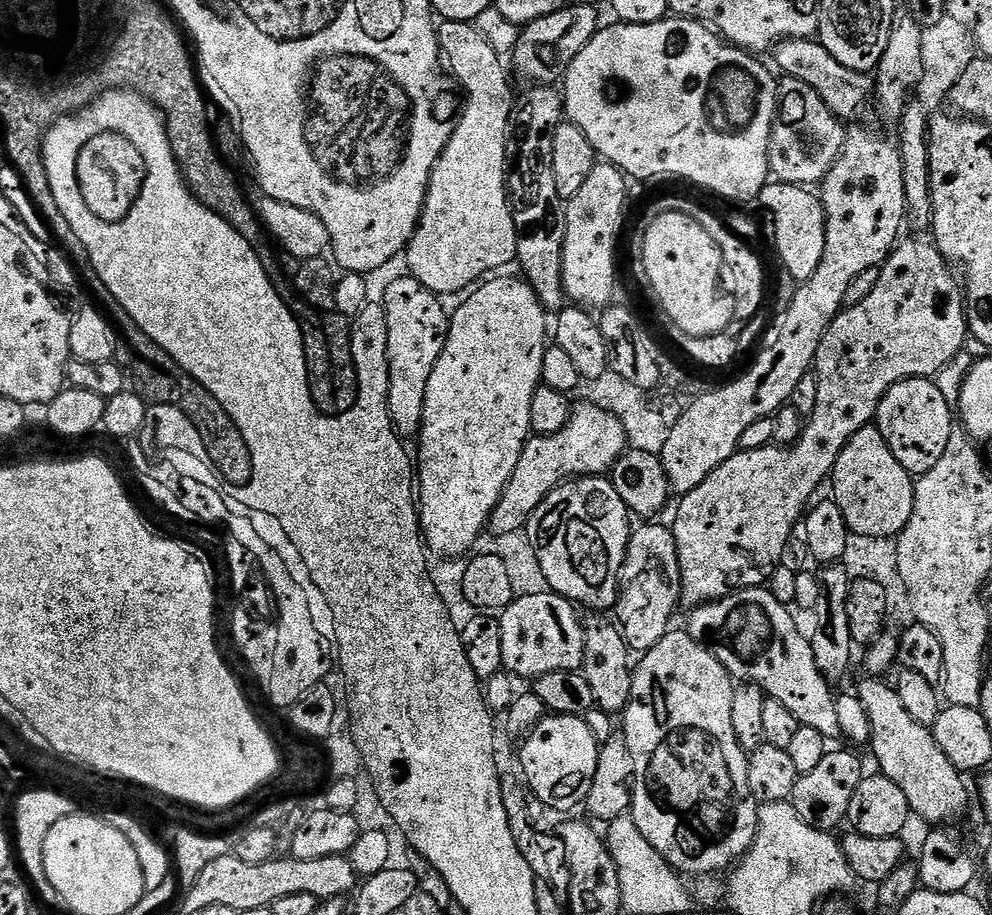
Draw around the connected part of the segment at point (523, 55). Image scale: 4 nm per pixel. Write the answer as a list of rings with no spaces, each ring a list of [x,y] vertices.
[[[588,4],[565,6],[554,14],[538,18],[521,31],[524,33],[516,40],[516,64],[521,74],[540,86],[563,81],[570,62],[574,62],[580,51],[596,37],[601,24],[599,14]]]

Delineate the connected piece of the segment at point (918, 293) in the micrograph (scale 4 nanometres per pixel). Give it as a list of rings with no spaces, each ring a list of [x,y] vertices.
[[[901,239],[896,247],[888,254],[888,259],[884,261],[880,268],[880,277],[874,286],[874,290],[870,290],[870,294],[866,294],[866,298],[862,298],[862,302],[847,305],[834,318],[834,322],[830,322],[830,326],[826,330],[826,334],[822,338],[822,342],[818,346],[818,354],[816,355],[816,363],[814,365],[814,375],[816,385],[818,386],[818,402],[814,406],[812,415],[807,417],[806,423],[800,437],[796,443],[791,446],[769,446],[767,448],[759,448],[758,450],[740,450],[736,455],[731,456],[722,466],[718,466],[711,474],[693,492],[683,493],[680,509],[676,512],[676,524],[671,525],[671,530],[676,536],[677,553],[680,555],[681,570],[681,594],[680,604],[691,610],[699,608],[701,604],[710,604],[714,600],[721,600],[724,596],[731,596],[734,592],[740,592],[743,588],[758,588],[767,585],[769,582],[768,575],[775,570],[780,564],[780,559],[784,556],[784,551],[788,548],[788,539],[792,536],[792,531],[797,531],[798,525],[801,523],[802,517],[805,515],[806,509],[809,507],[812,495],[816,492],[816,487],[820,483],[827,481],[832,474],[832,467],[836,465],[836,460],[842,454],[842,450],[846,446],[846,442],[850,442],[850,438],[854,434],[858,434],[858,430],[869,427],[875,421],[876,411],[882,402],[882,398],[890,390],[890,386],[894,386],[900,380],[914,380],[917,378],[932,378],[937,372],[942,371],[944,367],[962,351],[965,351],[964,339],[969,339],[968,331],[968,310],[966,307],[966,293],[962,287],[961,281],[950,267],[944,255],[936,249],[935,243],[924,240],[907,240]]]

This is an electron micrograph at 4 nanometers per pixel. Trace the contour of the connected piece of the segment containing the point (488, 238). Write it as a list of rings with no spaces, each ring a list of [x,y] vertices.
[[[444,20],[438,28],[441,53],[446,57],[447,67],[448,64],[452,67],[451,75],[455,83],[468,91],[468,104],[466,100],[450,142],[434,166],[420,223],[412,233],[406,249],[407,271],[419,284],[441,298],[449,298],[455,292],[463,293],[489,274],[499,273],[496,272],[499,268],[504,268],[511,260],[513,263],[517,259],[520,250],[520,236],[516,232],[516,220],[512,217],[514,209],[508,191],[508,137],[514,111],[512,88],[508,85],[508,72],[504,69],[495,46],[476,27],[475,23],[466,20]]]

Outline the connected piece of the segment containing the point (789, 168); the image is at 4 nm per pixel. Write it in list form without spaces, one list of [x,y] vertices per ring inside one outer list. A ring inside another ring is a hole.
[[[791,78],[779,81],[776,121],[772,124],[772,137],[768,147],[768,170],[779,183],[823,185],[844,149],[845,135],[845,125],[839,116],[828,109],[826,102],[818,98],[818,90],[810,90],[806,82]]]

